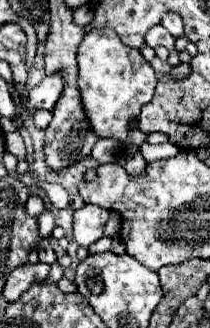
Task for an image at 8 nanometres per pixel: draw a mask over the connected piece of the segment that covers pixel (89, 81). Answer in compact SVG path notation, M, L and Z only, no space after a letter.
M91 29L79 45L77 63L77 85L83 113L97 139L113 139L121 147L141 145L147 135L139 129L137 119L141 107L153 99L157 85L157 75L151 63L141 55L139 49L125 47L113 29Z

